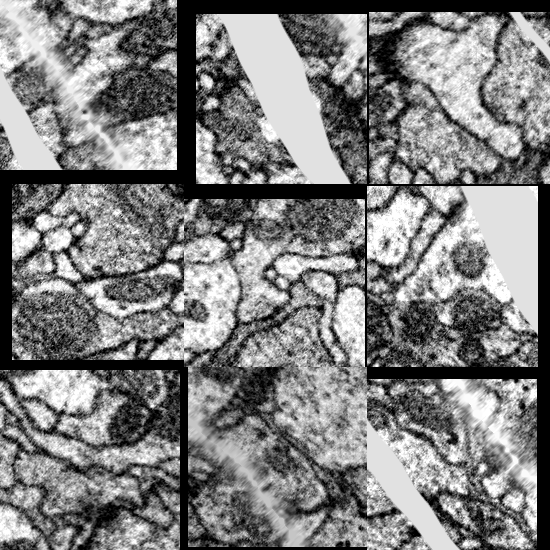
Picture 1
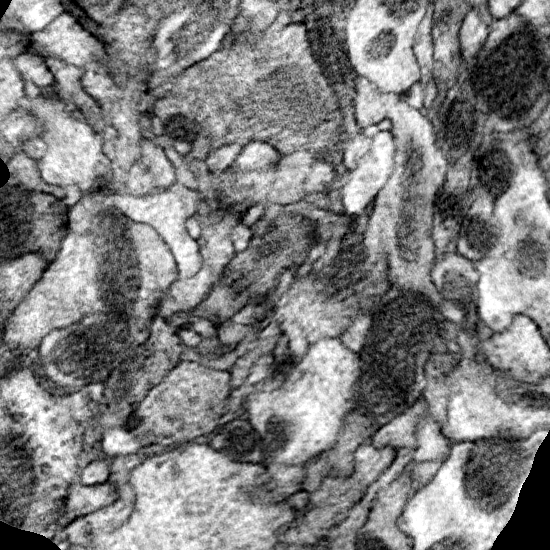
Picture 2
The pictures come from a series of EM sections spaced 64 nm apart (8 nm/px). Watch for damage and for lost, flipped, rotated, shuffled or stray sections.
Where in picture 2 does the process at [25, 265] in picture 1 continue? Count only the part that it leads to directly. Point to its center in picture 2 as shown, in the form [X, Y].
[260, 86]

